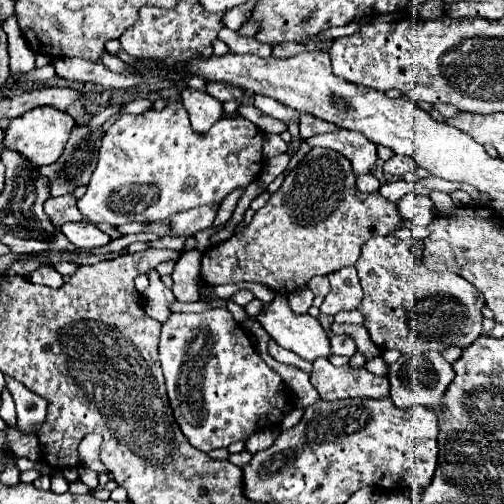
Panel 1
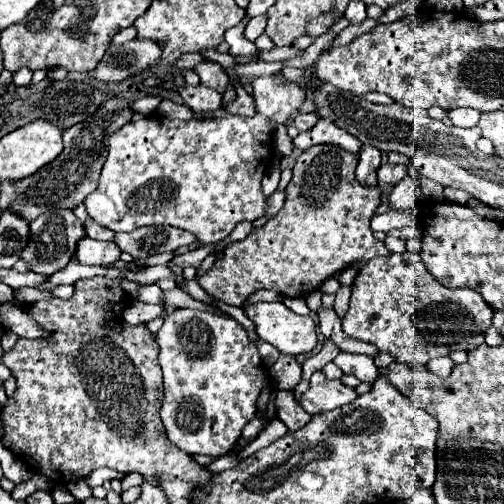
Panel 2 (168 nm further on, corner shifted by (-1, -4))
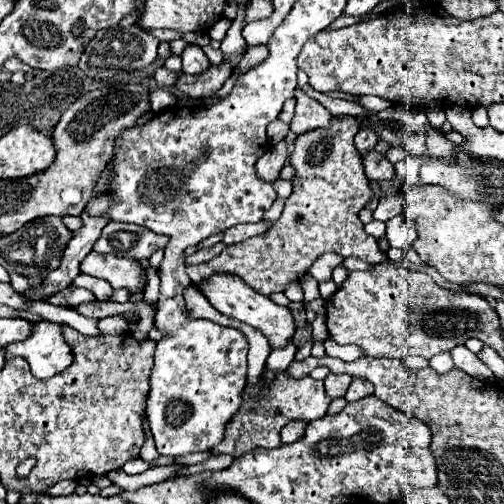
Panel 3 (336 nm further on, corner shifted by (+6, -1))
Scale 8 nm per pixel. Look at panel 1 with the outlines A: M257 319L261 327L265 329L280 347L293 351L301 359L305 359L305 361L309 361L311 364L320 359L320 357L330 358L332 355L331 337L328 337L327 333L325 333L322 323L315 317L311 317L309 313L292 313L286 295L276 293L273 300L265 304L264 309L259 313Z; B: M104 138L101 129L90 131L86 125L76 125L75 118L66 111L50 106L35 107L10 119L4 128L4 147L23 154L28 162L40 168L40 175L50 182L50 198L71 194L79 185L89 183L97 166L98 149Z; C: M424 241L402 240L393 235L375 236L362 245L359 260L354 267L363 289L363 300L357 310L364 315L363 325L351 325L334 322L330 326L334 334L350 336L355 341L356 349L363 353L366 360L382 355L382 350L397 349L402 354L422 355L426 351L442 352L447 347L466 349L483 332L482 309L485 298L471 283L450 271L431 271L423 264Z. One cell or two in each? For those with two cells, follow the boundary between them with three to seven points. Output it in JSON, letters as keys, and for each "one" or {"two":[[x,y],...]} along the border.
{"A":"one","B":{"two":[[76,126],[70,131],[59,156],[53,162],[40,168]]},"C":{"two":[[363,325],[370,340],[381,350]]}}

